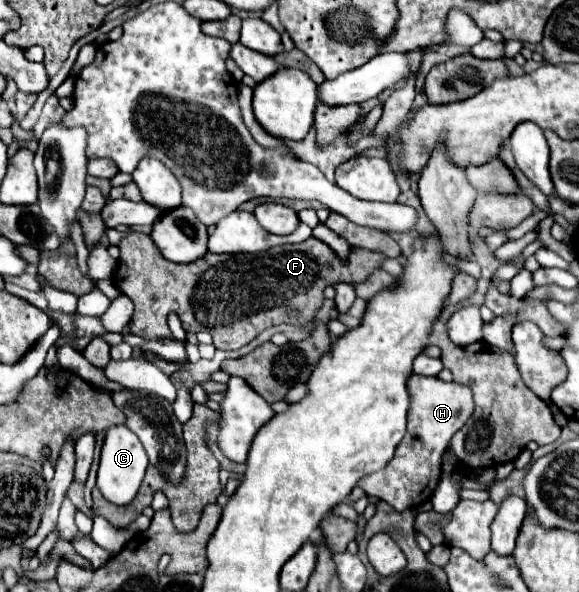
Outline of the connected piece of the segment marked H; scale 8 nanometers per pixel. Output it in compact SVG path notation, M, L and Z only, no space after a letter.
M410 375L408 377L408 395L410 395L410 409L408 409L408 427L406 435L396 447L394 457L388 465L372 475L366 475L358 481L368 495L378 497L390 503L394 509L404 511L408 507L420 507L430 501L436 483L440 481L440 467L442 455L450 445L450 439L456 431L460 431L474 411L474 399L470 387L464 387L456 381L442 381L438 377L424 377L424 375Z

